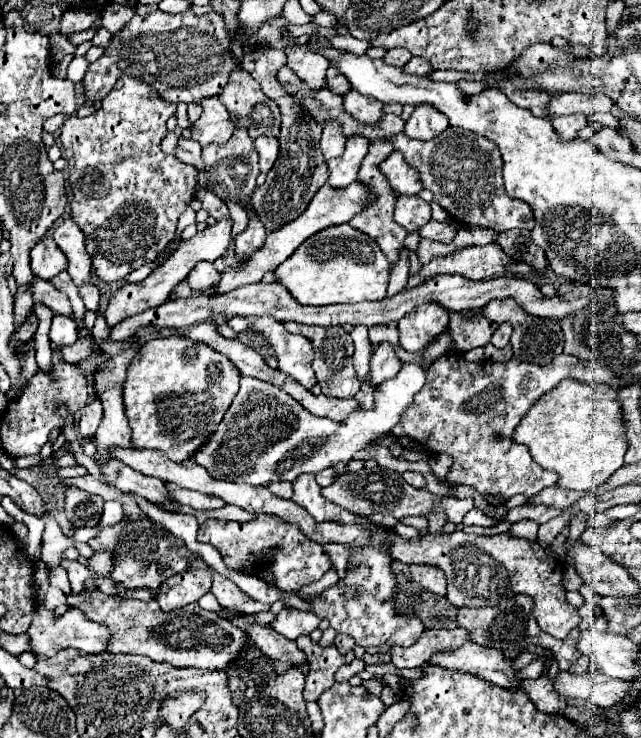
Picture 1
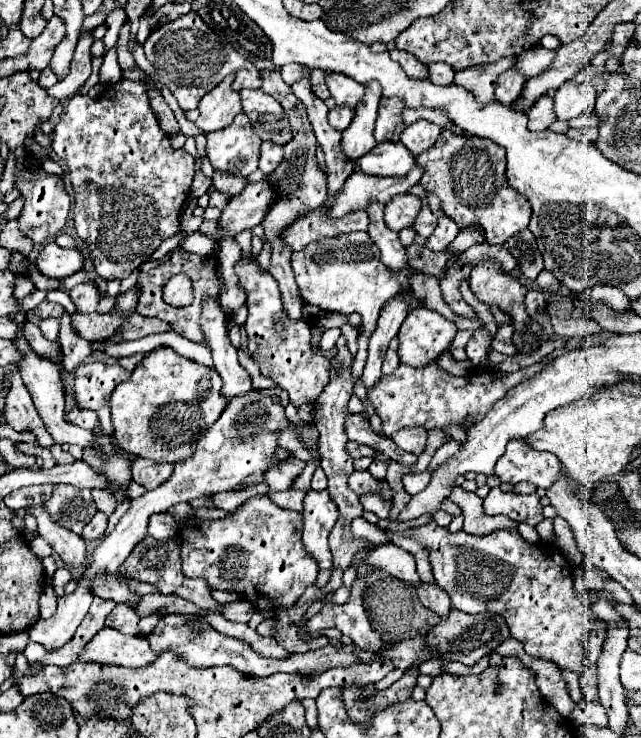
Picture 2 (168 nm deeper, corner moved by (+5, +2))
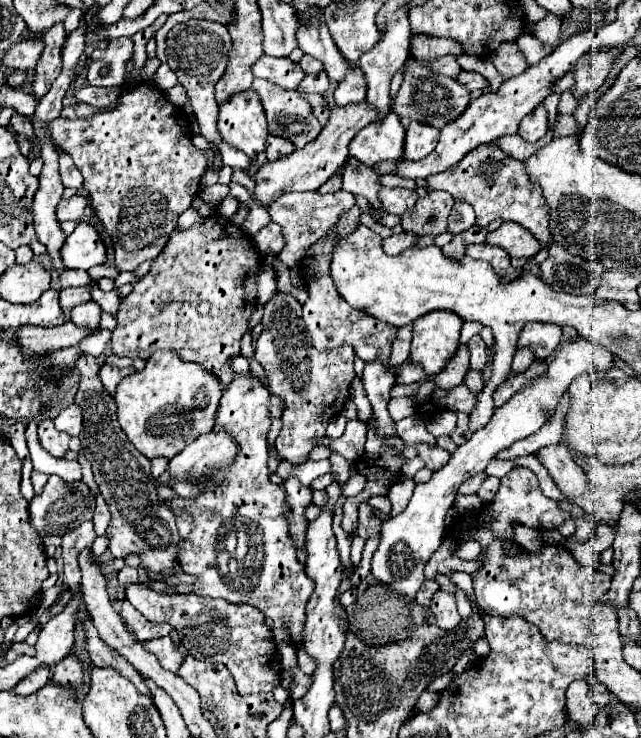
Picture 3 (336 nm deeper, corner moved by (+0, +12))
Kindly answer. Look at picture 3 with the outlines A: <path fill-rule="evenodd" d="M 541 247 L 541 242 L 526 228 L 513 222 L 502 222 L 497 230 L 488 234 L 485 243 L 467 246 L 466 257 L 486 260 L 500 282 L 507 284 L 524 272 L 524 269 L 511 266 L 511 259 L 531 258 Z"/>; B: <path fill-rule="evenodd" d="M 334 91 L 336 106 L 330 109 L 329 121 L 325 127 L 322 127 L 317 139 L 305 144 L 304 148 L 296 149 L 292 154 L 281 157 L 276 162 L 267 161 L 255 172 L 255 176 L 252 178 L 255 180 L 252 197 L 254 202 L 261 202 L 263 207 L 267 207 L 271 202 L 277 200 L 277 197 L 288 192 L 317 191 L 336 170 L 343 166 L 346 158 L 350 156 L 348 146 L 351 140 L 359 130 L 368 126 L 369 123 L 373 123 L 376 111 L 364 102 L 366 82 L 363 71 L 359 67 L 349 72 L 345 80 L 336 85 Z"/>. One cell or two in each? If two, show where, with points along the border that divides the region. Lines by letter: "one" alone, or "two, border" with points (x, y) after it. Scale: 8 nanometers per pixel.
A: two, border (485, 243), (499, 246), (512, 258)
B: two, border (363, 101), (349, 103), (336, 106)

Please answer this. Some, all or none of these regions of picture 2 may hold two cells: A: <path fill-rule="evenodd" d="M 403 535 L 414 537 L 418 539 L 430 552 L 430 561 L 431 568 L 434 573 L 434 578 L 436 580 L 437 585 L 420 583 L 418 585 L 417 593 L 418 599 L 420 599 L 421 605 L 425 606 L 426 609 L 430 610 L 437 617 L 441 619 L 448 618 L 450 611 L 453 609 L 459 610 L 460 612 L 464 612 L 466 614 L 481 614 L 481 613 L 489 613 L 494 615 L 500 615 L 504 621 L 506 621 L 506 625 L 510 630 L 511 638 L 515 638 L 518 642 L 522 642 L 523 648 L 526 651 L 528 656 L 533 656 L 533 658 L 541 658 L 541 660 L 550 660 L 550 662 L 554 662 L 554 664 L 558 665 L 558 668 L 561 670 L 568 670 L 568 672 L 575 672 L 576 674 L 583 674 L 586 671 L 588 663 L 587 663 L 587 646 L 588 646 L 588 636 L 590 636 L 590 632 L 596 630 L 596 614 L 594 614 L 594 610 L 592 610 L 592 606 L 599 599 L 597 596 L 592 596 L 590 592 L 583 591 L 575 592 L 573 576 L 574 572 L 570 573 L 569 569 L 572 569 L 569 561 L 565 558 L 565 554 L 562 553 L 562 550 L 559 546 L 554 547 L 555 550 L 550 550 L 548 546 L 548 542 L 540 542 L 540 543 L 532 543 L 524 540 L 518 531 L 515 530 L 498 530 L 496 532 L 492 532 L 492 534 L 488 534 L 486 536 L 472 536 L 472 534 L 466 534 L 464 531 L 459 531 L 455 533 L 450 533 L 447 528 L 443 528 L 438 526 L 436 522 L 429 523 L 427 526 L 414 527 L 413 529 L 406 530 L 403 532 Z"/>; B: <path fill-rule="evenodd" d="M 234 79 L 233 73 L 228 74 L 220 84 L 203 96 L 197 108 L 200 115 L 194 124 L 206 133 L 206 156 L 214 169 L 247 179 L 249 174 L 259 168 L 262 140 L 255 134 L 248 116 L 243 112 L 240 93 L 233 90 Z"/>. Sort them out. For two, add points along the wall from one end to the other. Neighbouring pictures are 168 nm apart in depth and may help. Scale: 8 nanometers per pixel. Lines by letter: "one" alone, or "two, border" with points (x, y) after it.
A: two, border (437, 586), (447, 594), (453, 608)
B: two, border (242, 111), (227, 125), (206, 133)

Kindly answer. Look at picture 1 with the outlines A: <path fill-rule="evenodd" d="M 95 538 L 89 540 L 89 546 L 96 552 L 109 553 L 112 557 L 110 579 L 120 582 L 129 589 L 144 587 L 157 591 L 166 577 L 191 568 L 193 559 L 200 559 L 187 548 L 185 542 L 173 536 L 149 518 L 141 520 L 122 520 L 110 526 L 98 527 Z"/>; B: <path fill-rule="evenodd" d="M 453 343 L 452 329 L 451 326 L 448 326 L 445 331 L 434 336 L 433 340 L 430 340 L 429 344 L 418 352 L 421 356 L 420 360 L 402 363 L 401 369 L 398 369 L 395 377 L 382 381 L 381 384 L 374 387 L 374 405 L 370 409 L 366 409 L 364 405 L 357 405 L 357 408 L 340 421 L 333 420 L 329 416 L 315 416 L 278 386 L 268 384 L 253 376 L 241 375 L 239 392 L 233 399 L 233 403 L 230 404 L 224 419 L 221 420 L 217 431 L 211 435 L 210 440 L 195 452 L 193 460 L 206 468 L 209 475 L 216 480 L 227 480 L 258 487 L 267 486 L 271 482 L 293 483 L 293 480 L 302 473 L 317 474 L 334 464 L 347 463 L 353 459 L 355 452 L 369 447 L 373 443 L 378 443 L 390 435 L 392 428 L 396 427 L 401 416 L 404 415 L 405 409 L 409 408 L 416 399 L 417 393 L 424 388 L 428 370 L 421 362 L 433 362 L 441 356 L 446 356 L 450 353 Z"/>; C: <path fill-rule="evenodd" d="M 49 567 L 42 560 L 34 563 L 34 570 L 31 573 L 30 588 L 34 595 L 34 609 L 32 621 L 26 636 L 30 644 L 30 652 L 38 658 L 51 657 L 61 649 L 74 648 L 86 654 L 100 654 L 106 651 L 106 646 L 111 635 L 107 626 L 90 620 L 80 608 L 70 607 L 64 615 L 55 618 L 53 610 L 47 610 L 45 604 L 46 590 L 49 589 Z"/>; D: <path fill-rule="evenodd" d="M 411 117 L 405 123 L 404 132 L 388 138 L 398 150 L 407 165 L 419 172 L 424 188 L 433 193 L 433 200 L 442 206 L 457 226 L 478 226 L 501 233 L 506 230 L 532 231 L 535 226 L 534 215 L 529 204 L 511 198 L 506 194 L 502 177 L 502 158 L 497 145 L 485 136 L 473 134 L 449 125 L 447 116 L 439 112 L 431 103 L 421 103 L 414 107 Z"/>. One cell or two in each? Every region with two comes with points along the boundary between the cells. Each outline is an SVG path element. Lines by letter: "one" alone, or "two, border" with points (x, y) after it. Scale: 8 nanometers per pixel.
A: one
B: one
C: one
D: two, border (450, 125), (430, 139), (414, 139), (404, 133)

